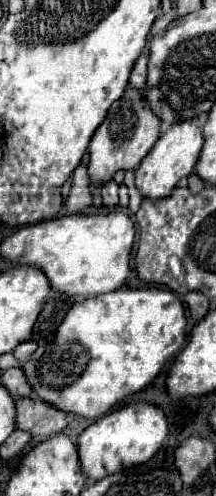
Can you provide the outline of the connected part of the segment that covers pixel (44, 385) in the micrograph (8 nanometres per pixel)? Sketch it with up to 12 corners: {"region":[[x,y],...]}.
{"region":[[172,291],[72,305],[22,365],[40,401],[98,419],[184,345]]}

